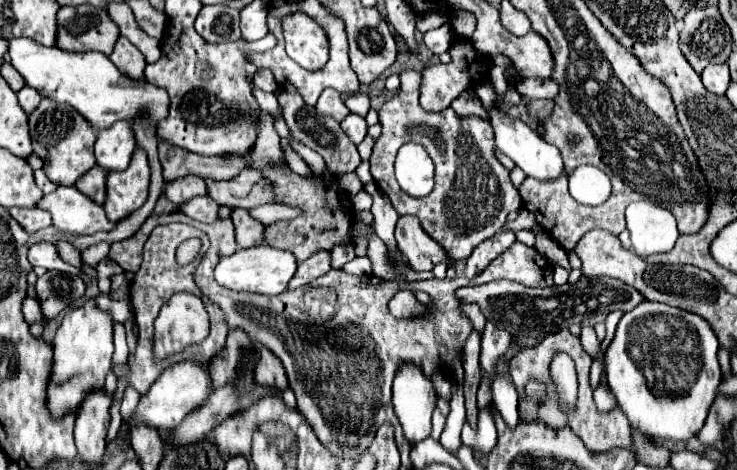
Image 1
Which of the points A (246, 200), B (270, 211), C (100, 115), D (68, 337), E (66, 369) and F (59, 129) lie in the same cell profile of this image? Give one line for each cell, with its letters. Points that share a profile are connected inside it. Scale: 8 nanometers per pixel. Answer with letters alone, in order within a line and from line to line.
A
B
C
D E
F

